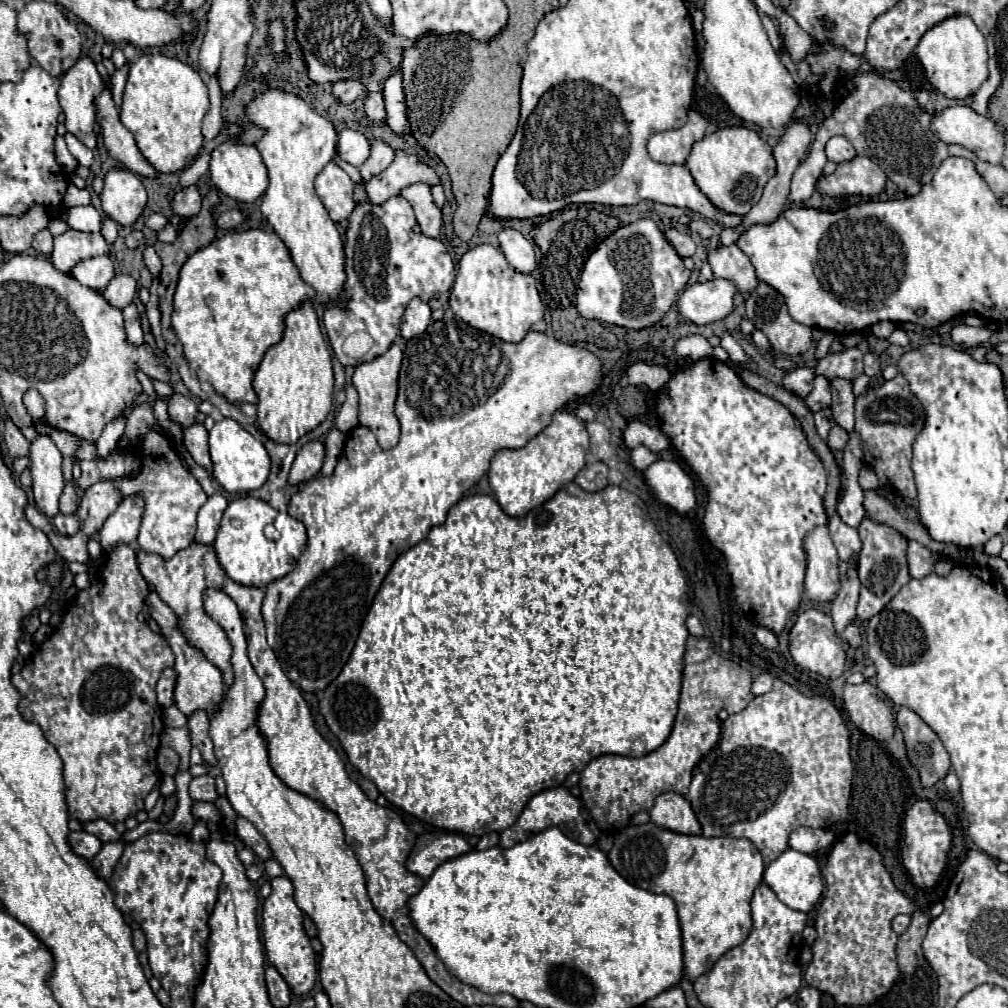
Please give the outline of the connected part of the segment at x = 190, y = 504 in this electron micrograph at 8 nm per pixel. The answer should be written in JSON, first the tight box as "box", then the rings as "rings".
{"box":[116,433,208,559],"rings":[[[146,433],[136,445],[138,455],[142,457],[142,469],[136,477],[116,479],[116,487],[122,495],[140,493],[146,501],[146,511],[142,517],[142,527],[138,533],[140,549],[148,553],[158,553],[164,559],[170,559],[180,549],[186,549],[196,535],[196,513],[208,499],[200,483],[190,475],[182,465],[180,457],[172,449],[168,437],[162,433]]]}

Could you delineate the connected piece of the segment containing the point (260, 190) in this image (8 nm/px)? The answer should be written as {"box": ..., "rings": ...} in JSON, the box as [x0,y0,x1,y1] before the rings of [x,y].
{"box":[210,141,268,203],"rings":[[[226,141],[212,151],[210,179],[218,191],[242,203],[254,203],[268,189],[268,175],[258,149],[254,145],[238,145],[236,141]]]}

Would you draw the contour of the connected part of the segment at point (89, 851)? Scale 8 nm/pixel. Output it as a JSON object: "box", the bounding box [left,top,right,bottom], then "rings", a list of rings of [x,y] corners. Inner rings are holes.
{"box":[68,831,102,861],"rings":[[[72,831],[68,835],[68,843],[70,843],[72,851],[78,857],[86,859],[86,861],[90,861],[100,851],[100,847],[102,847],[100,839],[94,837],[94,835],[90,835],[90,833],[86,833],[86,831]]]}

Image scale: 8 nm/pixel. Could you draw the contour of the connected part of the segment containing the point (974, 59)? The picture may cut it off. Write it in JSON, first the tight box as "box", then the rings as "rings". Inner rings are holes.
{"box":[916,17,988,99],"rings":[[[950,17],[924,33],[916,55],[926,71],[930,85],[948,99],[972,97],[988,81],[986,39],[970,17]]]}

